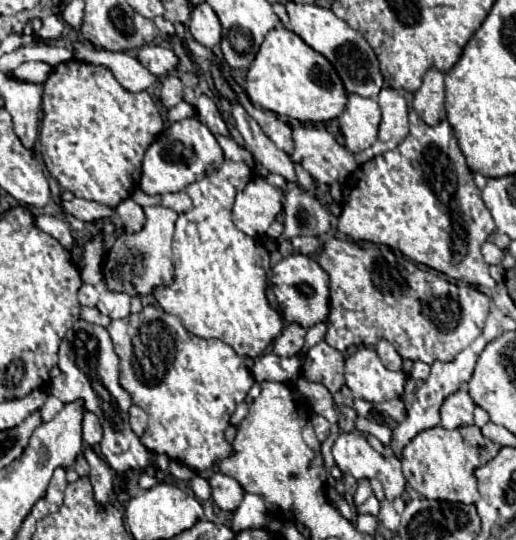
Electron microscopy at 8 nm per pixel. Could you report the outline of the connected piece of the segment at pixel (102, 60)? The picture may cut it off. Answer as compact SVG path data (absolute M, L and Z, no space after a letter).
M76 42L74 58L96 64L96 66L106 66L114 74L114 78L120 82L120 86L128 92L142 92L158 80L158 76L150 74L150 70L146 70L138 58L132 58L126 52L94 50L88 44Z

